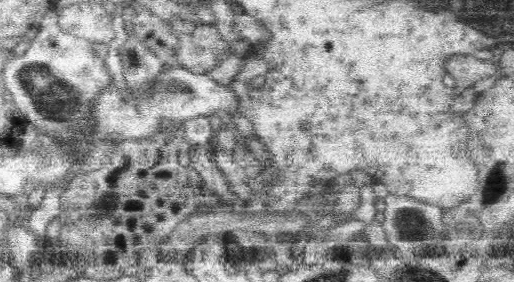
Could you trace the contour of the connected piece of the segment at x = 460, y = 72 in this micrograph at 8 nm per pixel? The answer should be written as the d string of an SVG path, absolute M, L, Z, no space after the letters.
M458 55L451 57L446 63L446 70L458 79L455 93L461 93L465 88L470 88L494 73L498 62L494 65L490 61L482 61L472 55Z

